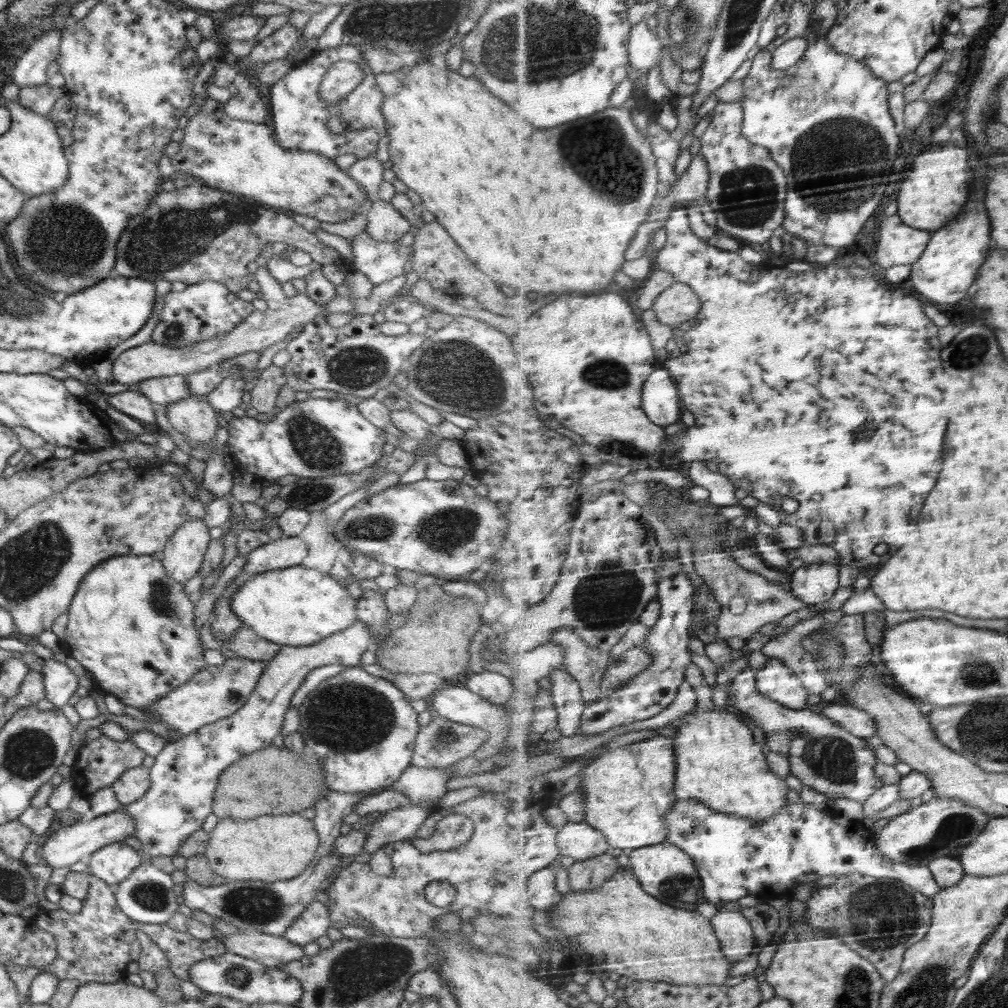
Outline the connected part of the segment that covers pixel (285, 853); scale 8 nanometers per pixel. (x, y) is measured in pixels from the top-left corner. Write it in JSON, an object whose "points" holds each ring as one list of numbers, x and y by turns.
{"points":[[265,814,246,822,220,818,218,826,209,834,204,852,207,865,215,874,230,881,261,881,266,884,294,879,312,865,319,847,314,823,298,814]]}

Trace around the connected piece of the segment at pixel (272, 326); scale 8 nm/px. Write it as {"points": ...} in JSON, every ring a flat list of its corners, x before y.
{"points":[[258,267,252,276,259,282,263,294,262,298,269,306,264,312,254,310,224,336,207,338,195,342,192,346,172,348,171,346,149,341,130,348,116,357,113,362,110,381,128,385,142,382,146,378,170,375,188,376,188,374,215,368,221,362,234,356,240,356,240,354,246,354,246,352,262,352,266,348,276,345,295,327,308,324,321,314,320,304,314,302,305,293,298,293,294,297,286,297,284,291,282,291,282,285,268,272,266,267]]}

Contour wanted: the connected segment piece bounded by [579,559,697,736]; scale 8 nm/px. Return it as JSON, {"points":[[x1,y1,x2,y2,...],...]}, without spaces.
{"points":[[667,559,661,572,661,588,658,596,662,602,663,613,644,642,644,645,655,656,653,665,642,671,642,674,635,676,621,691,587,705,579,734,594,736,610,728,642,722,642,720,662,714,670,704,674,704,678,690,686,680,686,668,692,664,690,629,688,628,692,626,692,618,695,616,696,594,694,582,686,572,682,571,682,562,678,559,674,561]]}

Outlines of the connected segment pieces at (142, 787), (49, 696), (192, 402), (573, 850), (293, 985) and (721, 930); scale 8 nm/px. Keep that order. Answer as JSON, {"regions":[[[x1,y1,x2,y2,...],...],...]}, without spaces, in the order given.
{"regions":[[[144,766,126,769,112,784,122,806,136,802,150,788,149,769]],[[46,659,41,673,45,698,59,710,65,704,72,703,76,696,82,693,78,678,65,663]],[[192,396,164,408,172,427,196,442,196,449,191,455,195,459,205,461,207,454,202,447,216,437,216,427,221,422,218,414,207,401]],[[569,821,559,832,558,840,562,856,571,856,576,861,606,854,612,847,604,832,586,822]],[[232,952,202,960,189,970,190,978,198,988,209,994,221,994,244,1004,276,1002,284,1005,296,1005,302,998,301,982,276,967,266,967,260,963,243,958]],[[742,910,719,912,711,922,717,930,724,954,730,962,737,963,746,960,758,946,753,924]]]}

